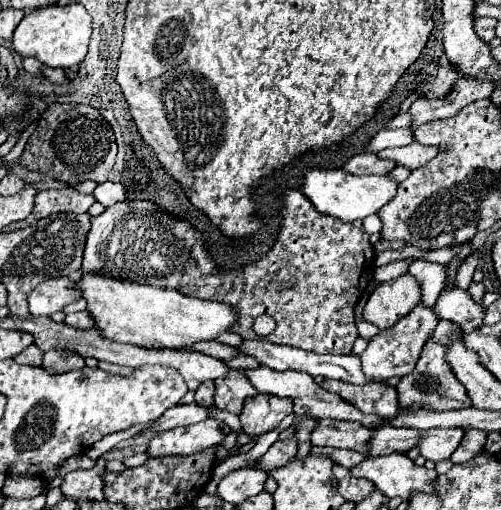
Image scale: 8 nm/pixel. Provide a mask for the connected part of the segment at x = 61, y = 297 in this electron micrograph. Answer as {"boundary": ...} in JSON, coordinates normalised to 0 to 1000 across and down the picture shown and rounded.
{"boundary":[[[114,543],[114,547],[90,547],[78,555],[54,582],[62,618],[102,618],[110,610],[122,610],[134,594],[158,586],[154,571],[146,567],[146,551],[138,543]]]}

